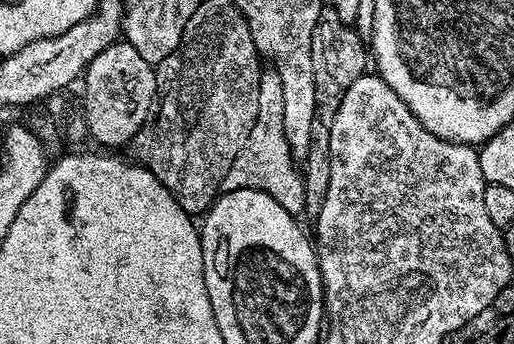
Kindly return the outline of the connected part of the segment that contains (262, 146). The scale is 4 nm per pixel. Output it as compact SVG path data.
M272 71L262 72L259 79L259 115L255 115L255 127L247 135L247 143L235 155L231 171L223 175L221 193L230 193L240 189L263 191L283 207L292 217L300 218L306 212L304 207L305 178L298 162L287 143L283 125L283 79Z

